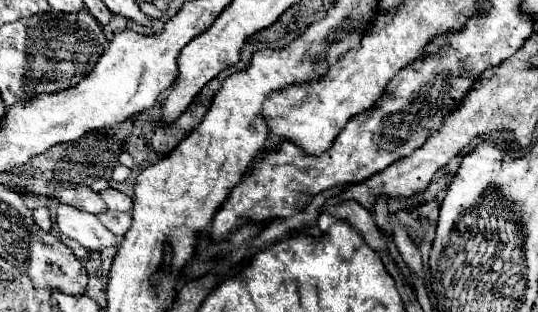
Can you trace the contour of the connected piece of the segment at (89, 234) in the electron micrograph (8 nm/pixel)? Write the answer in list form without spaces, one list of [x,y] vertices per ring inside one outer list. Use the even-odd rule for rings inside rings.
[[[55,203],[55,221],[63,235],[79,241],[91,251],[119,243],[119,239],[111,231],[107,231],[105,225],[101,225],[97,215],[85,213],[77,207]]]

